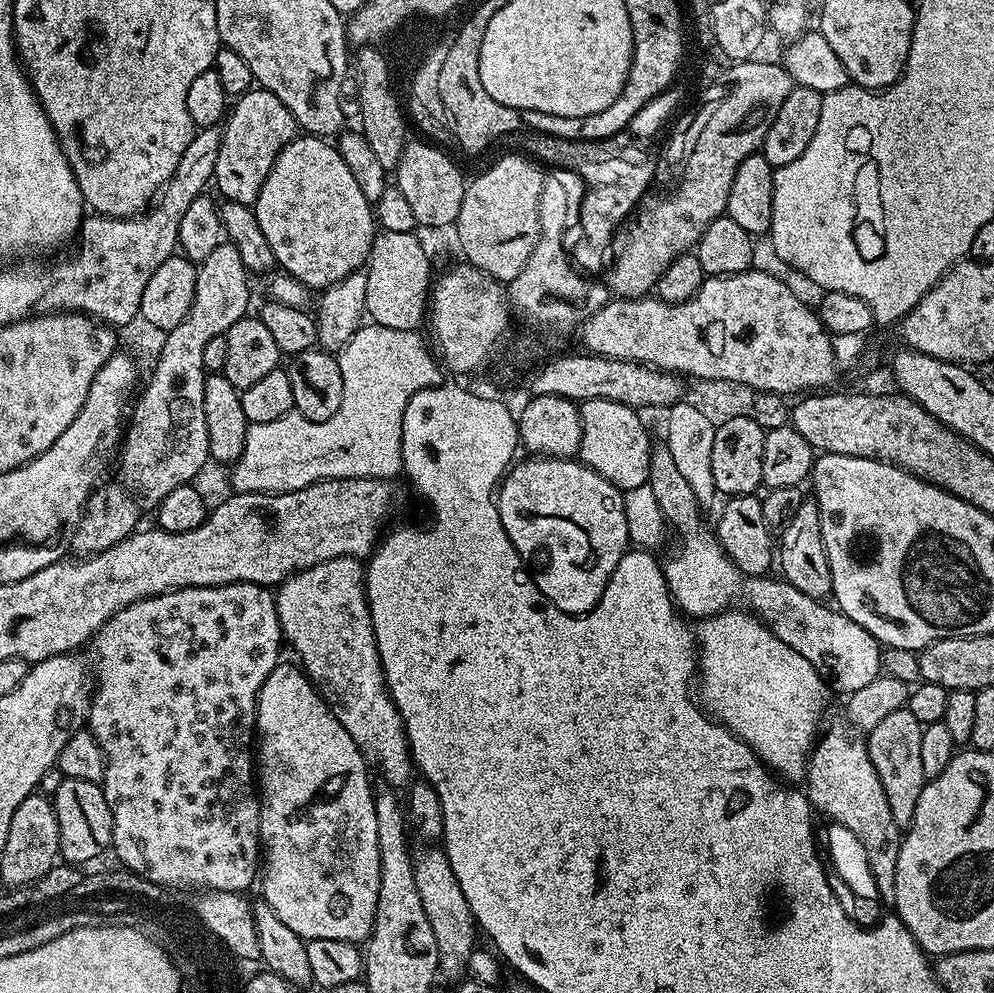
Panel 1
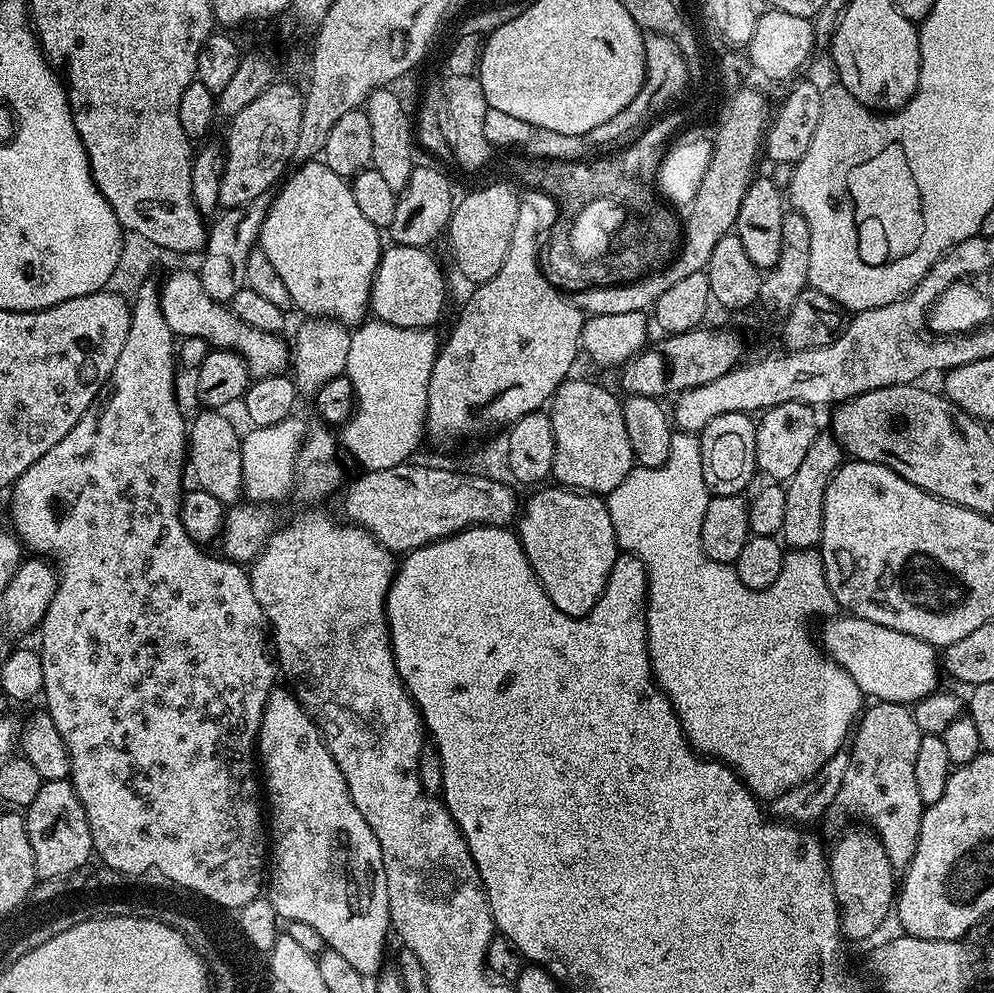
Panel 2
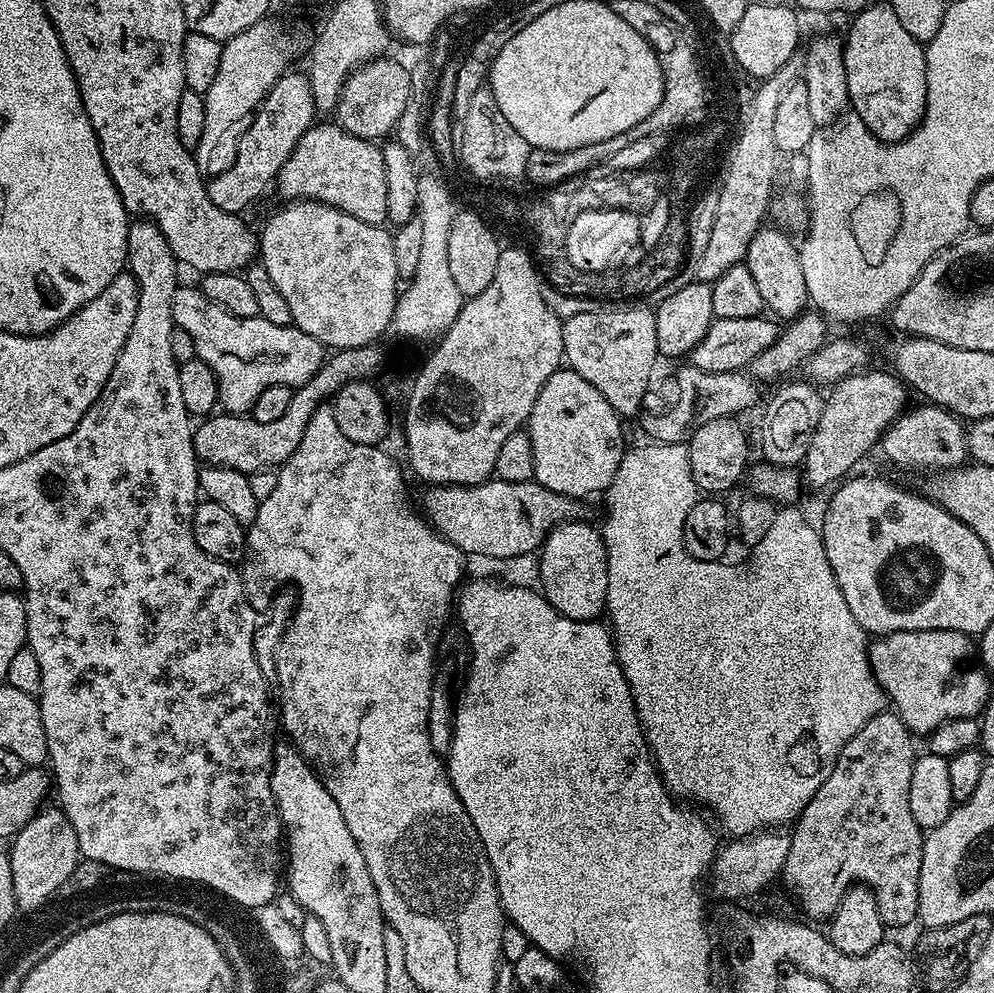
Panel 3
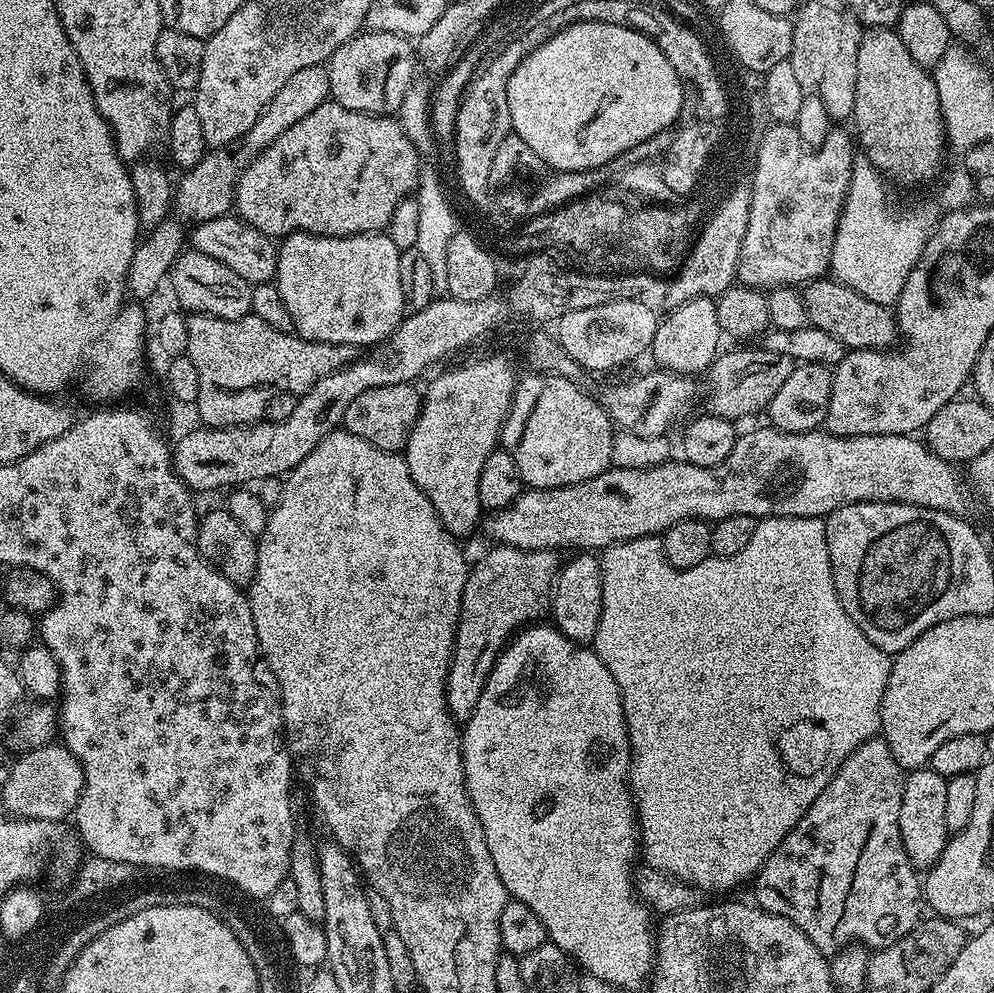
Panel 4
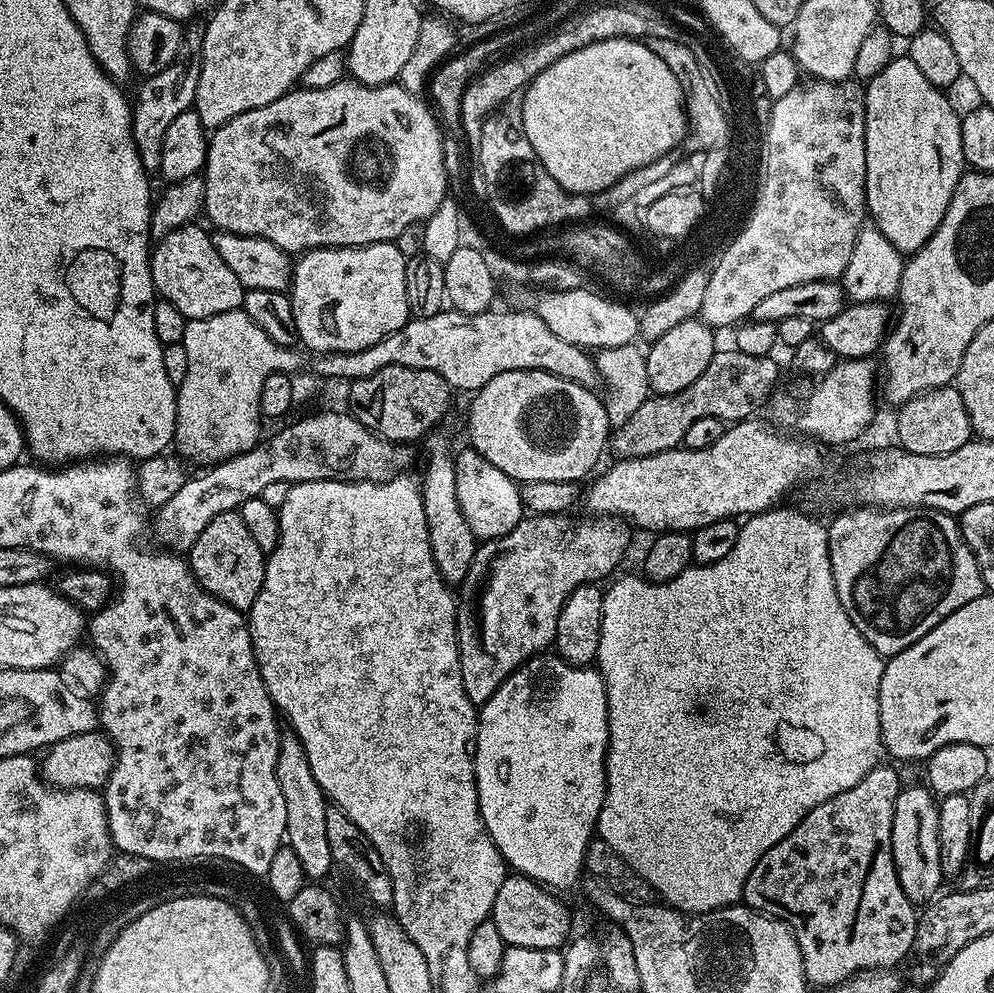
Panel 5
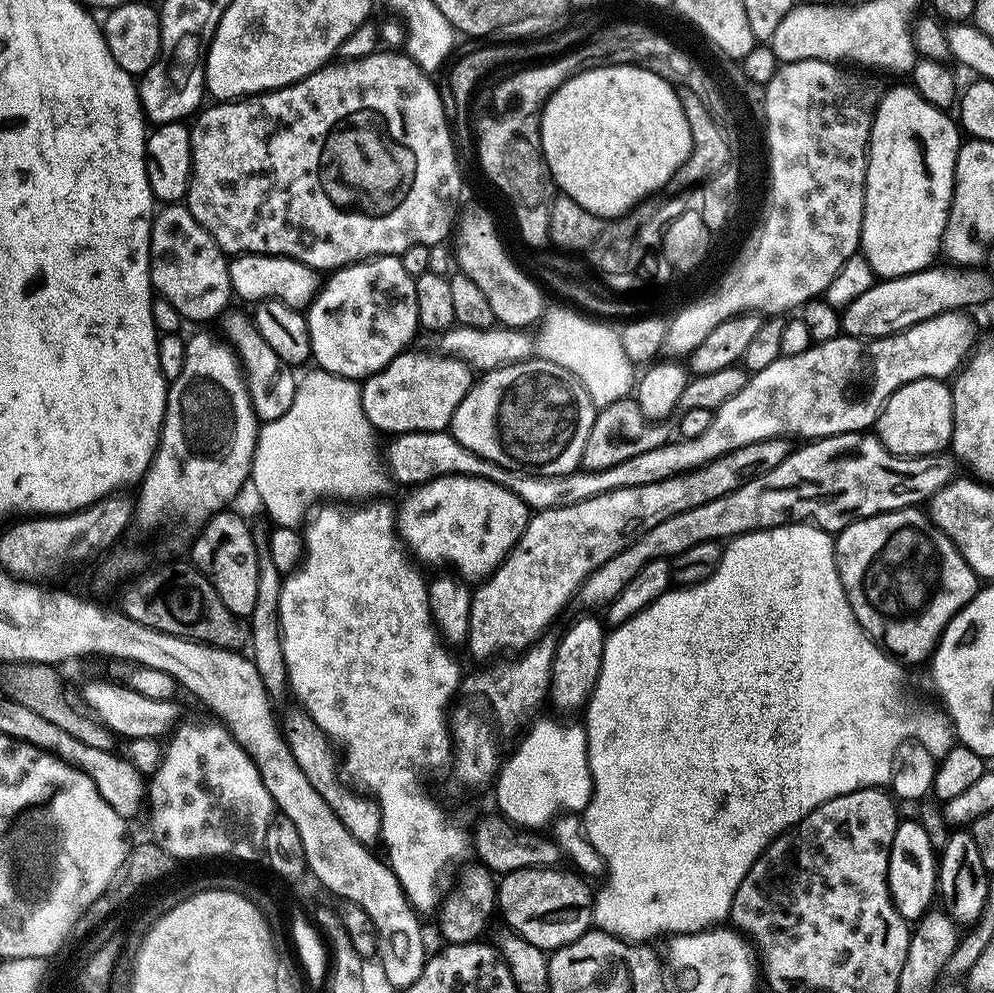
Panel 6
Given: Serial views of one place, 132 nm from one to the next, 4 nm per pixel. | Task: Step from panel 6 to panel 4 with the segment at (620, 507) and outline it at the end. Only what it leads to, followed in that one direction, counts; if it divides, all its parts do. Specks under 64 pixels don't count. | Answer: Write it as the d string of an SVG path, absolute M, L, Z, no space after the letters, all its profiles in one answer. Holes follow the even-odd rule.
M510 544L492 546L492 549L473 563L468 569L466 586L462 590L462 606L460 607L460 621L456 627L456 638L452 641L452 663L448 665L448 678L444 693L448 703L448 711L457 721L467 721L468 715L474 710L478 698L482 694L482 686L504 650L504 645L520 631L521 628L539 621L540 616L549 611L552 599L552 585L554 577L561 567L562 560L555 551L547 548L515 548Z

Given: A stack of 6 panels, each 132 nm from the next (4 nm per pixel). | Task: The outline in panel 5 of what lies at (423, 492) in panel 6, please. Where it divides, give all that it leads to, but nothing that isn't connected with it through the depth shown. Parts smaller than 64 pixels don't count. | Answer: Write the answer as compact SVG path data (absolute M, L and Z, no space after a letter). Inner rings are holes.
M465 450L464 453L455 457L456 462L456 493L458 494L458 506L462 506L462 514L466 514L466 522L470 524L470 530L474 533L477 541L497 540L499 536L510 534L514 526L518 526L525 519L526 509L520 497L520 484L511 480L498 466L490 466L486 458L482 458L477 452Z

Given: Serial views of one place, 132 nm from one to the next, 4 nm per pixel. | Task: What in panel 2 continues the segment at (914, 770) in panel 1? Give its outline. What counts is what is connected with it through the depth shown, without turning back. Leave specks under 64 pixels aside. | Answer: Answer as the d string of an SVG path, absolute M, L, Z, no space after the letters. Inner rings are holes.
M882 700L871 706L873 708L869 712L867 709L855 725L846 778L838 790L834 808L844 816L865 820L868 823L865 825L882 842L892 867L903 870L914 858L914 850L918 850L918 834L926 807L914 778L914 762L918 758L922 733L909 705Z

